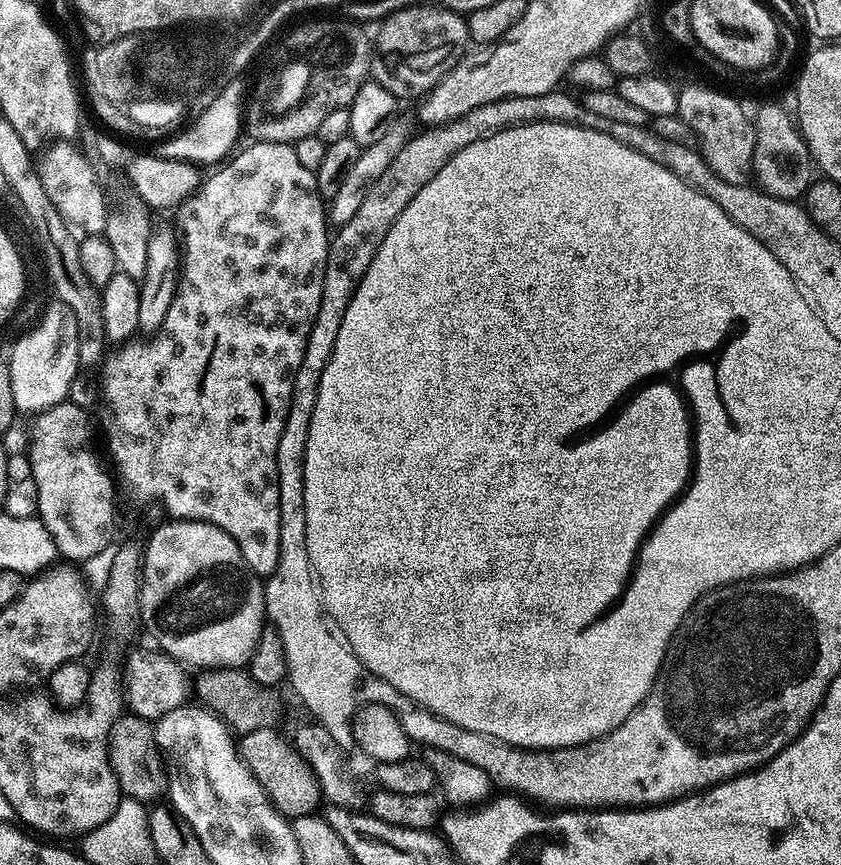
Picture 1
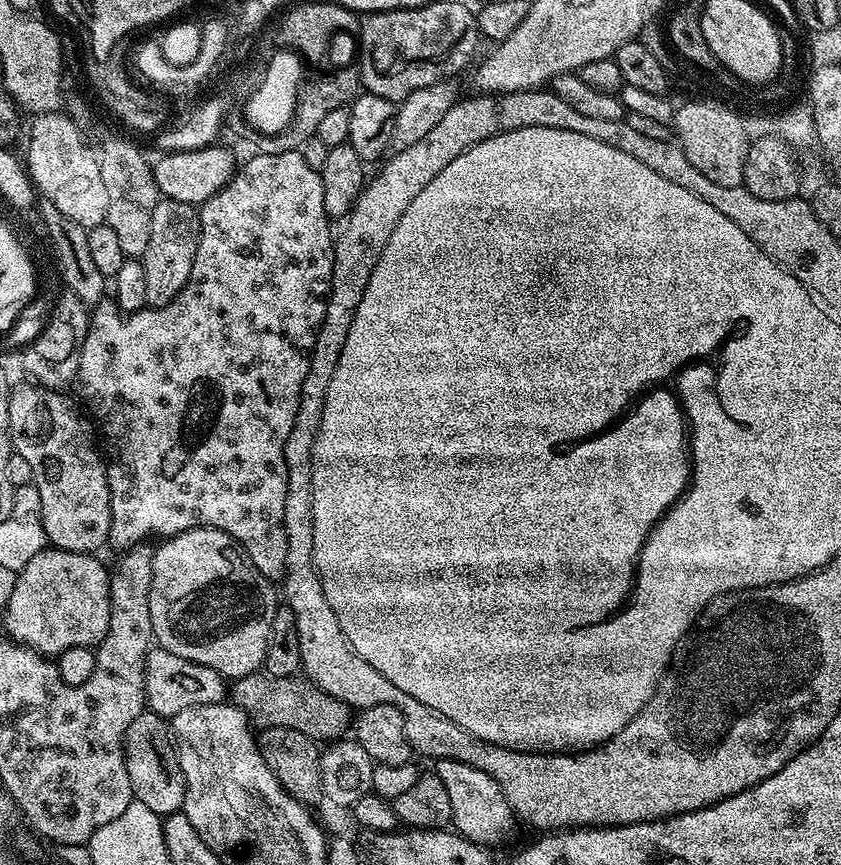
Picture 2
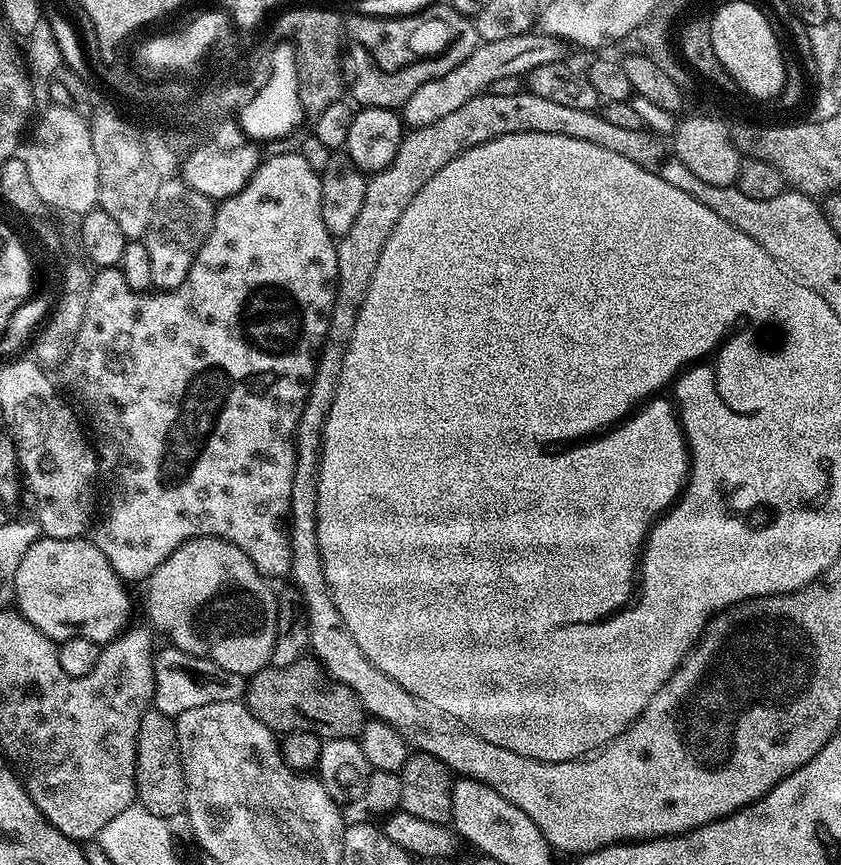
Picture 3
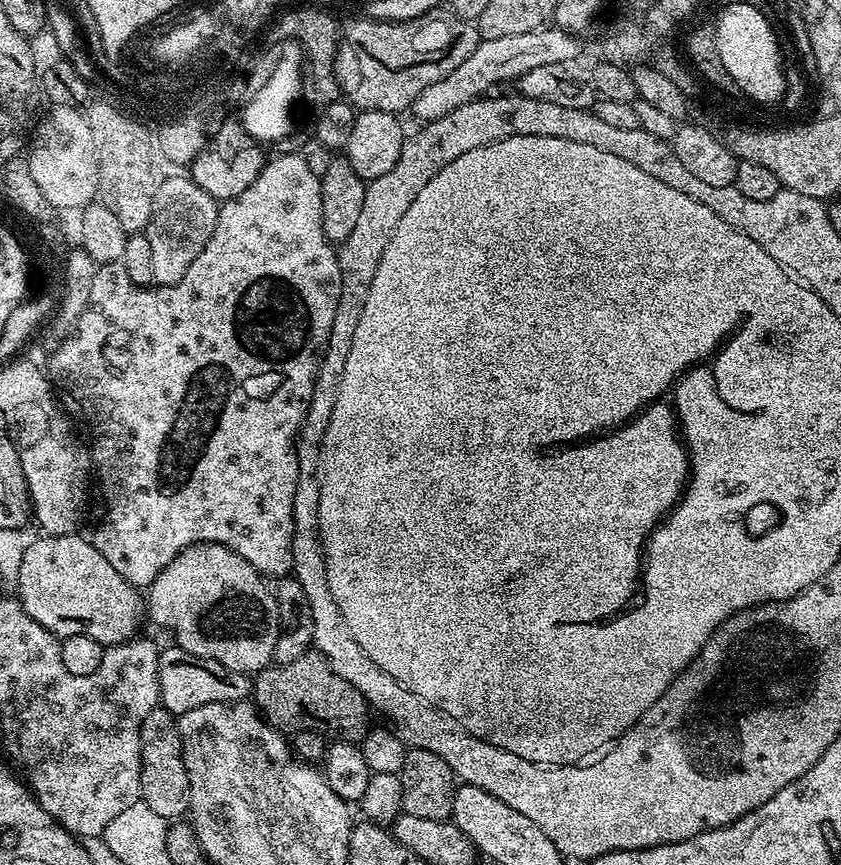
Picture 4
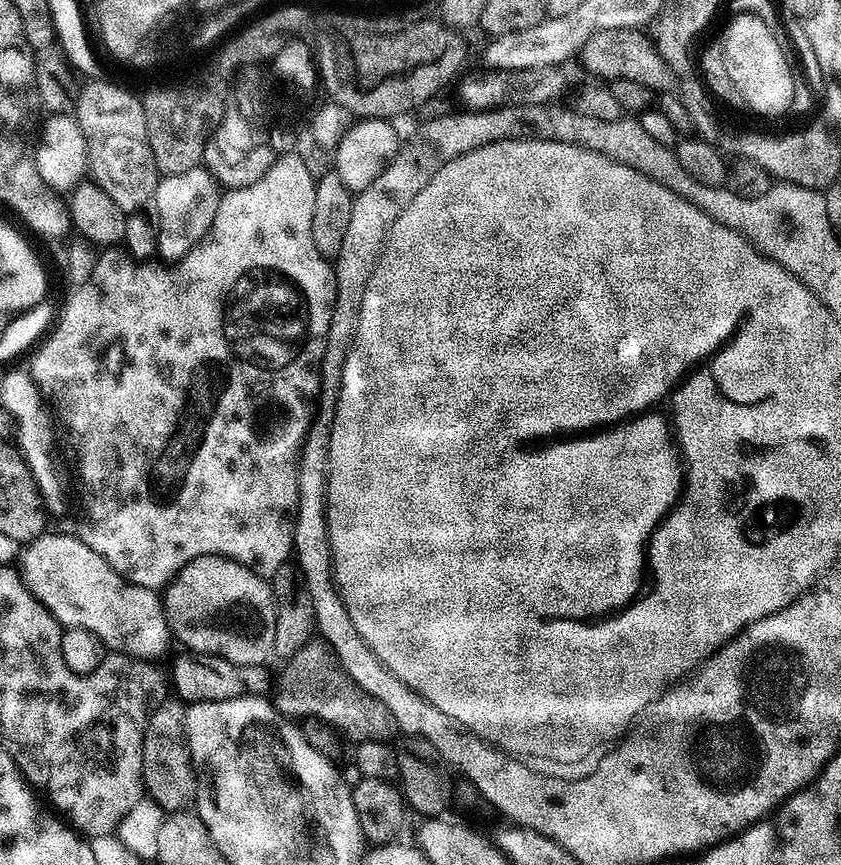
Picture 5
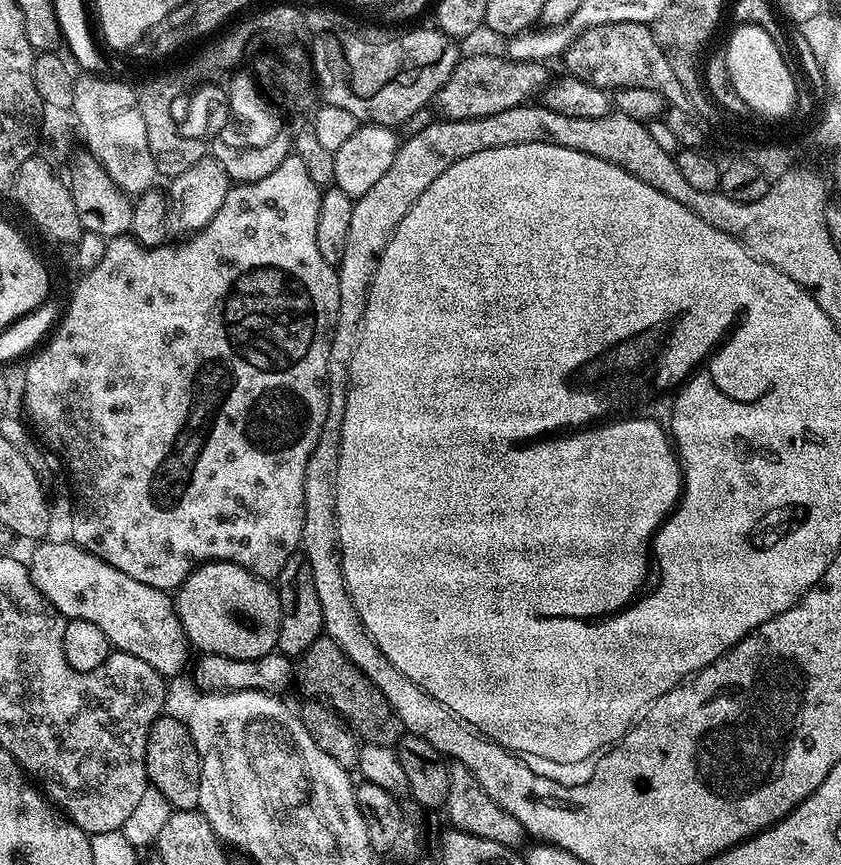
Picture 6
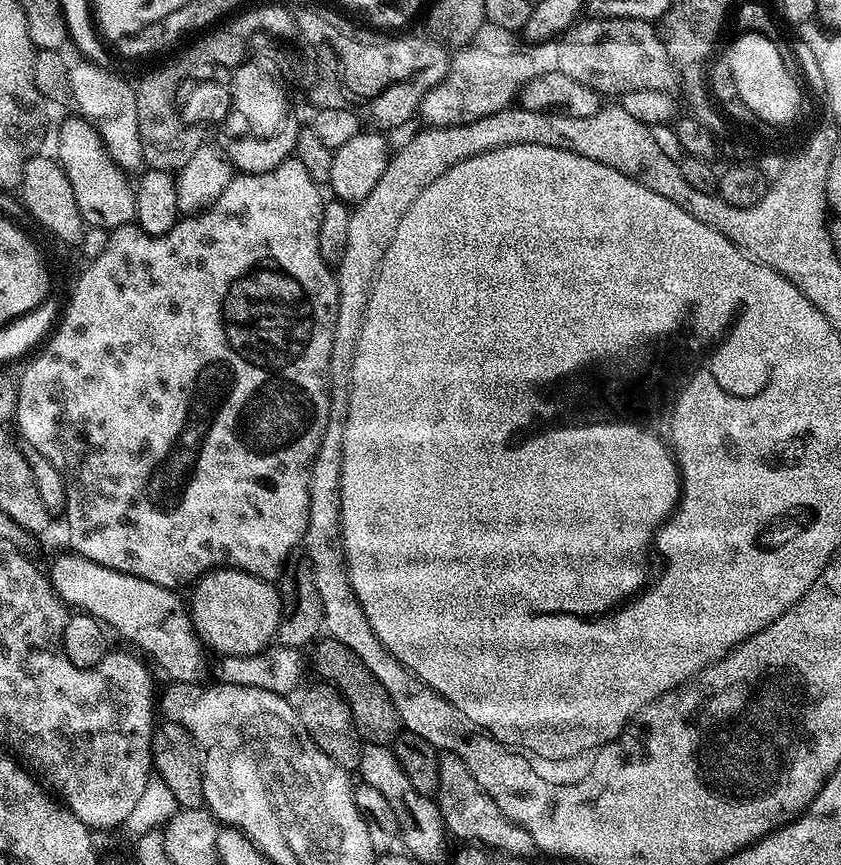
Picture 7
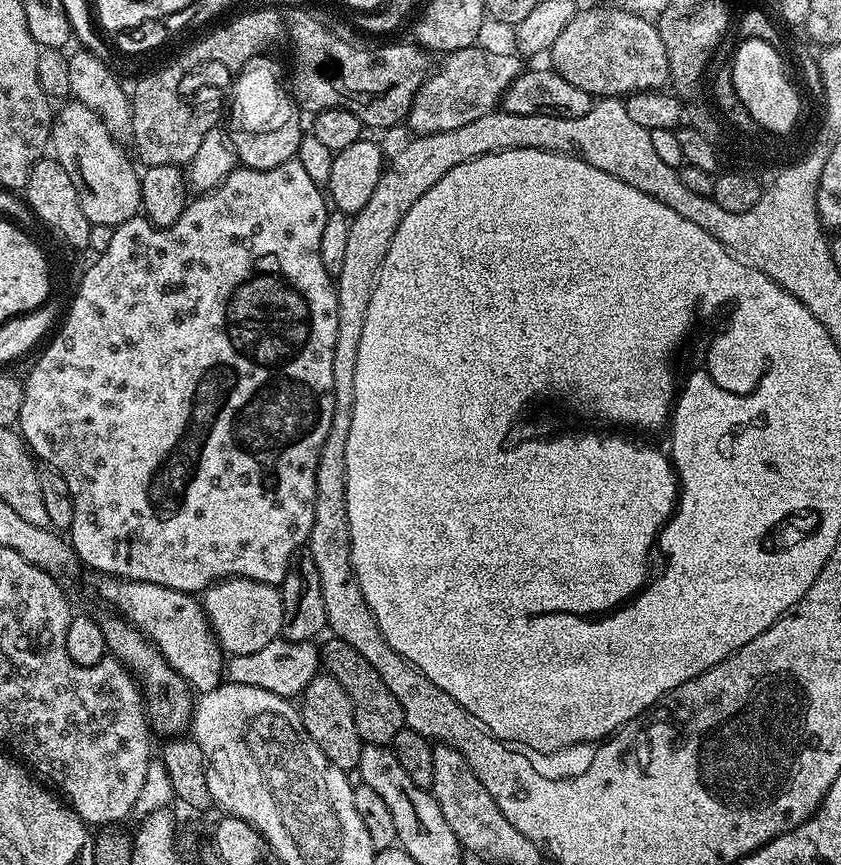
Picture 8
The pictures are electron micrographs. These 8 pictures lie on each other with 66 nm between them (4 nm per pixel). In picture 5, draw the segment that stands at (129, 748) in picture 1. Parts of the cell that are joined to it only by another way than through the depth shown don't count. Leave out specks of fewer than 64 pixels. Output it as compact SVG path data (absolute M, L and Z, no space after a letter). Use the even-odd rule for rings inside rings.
M161 706L148 717L143 734L143 782L147 797L165 813L187 809L195 799L196 771L184 734L183 713Z

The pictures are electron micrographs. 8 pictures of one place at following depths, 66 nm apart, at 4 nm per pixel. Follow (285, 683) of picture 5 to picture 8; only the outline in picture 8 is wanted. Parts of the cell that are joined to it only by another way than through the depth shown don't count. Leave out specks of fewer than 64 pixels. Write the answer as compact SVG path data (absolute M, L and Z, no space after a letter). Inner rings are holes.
M328 638L328 641L322 644L320 659L323 671L342 682L342 690L346 690L350 706L354 710L354 726L360 739L365 744L391 745L394 734L398 734L398 730L402 730L406 725L402 706L398 706L398 698L394 698L394 694L390 694L390 689L386 687L386 682L378 678L378 670L374 670L374 666L370 666L370 662L366 662L366 658L362 658L362 654L354 650L354 646L335 638Z

